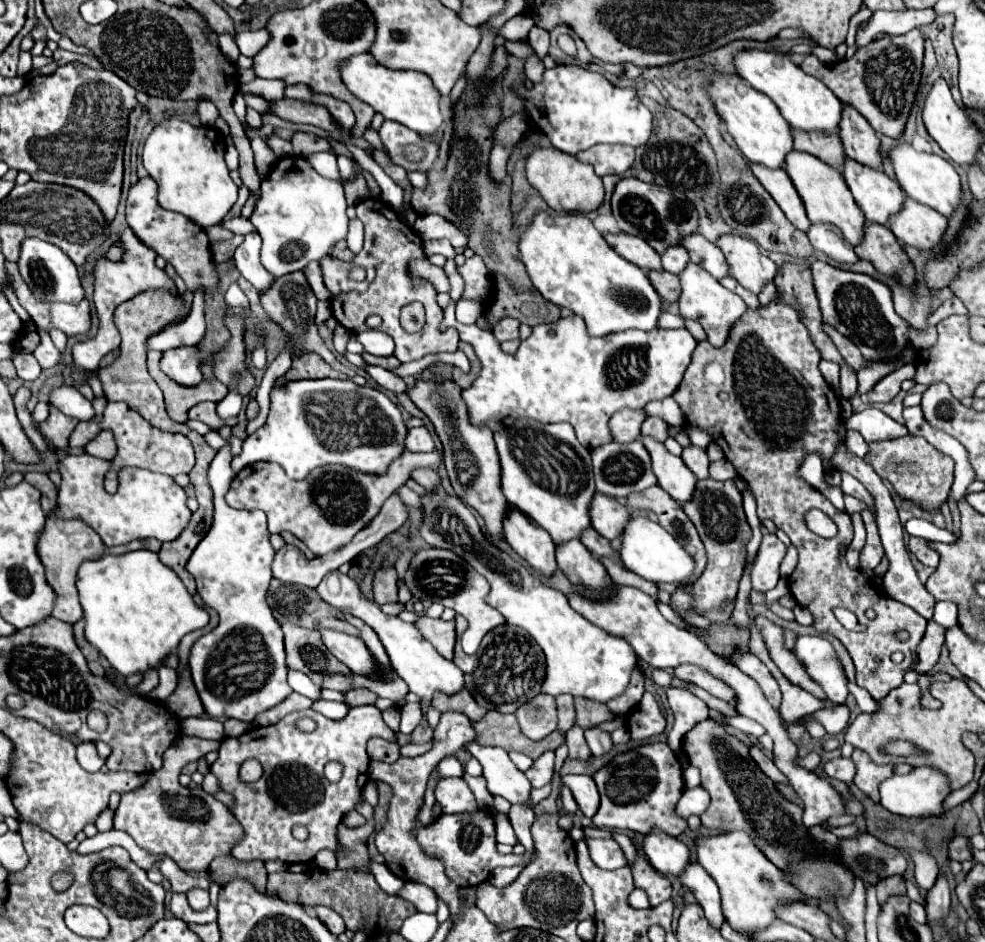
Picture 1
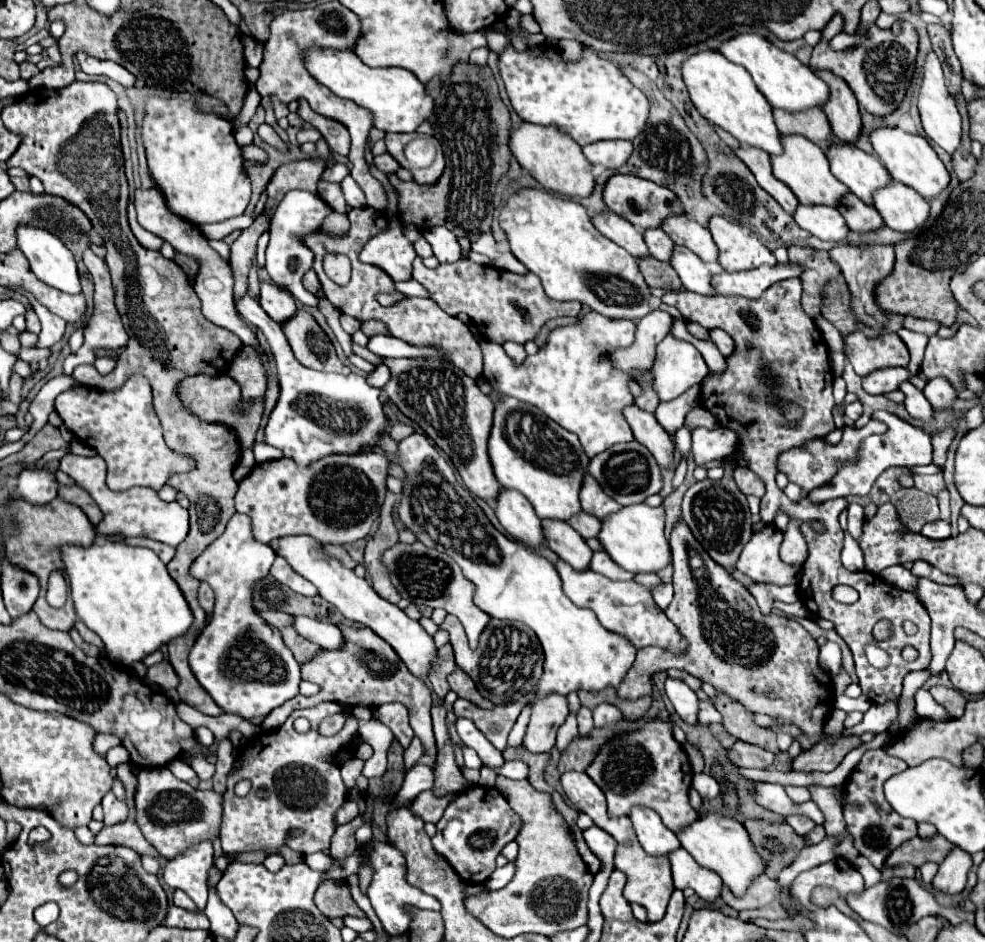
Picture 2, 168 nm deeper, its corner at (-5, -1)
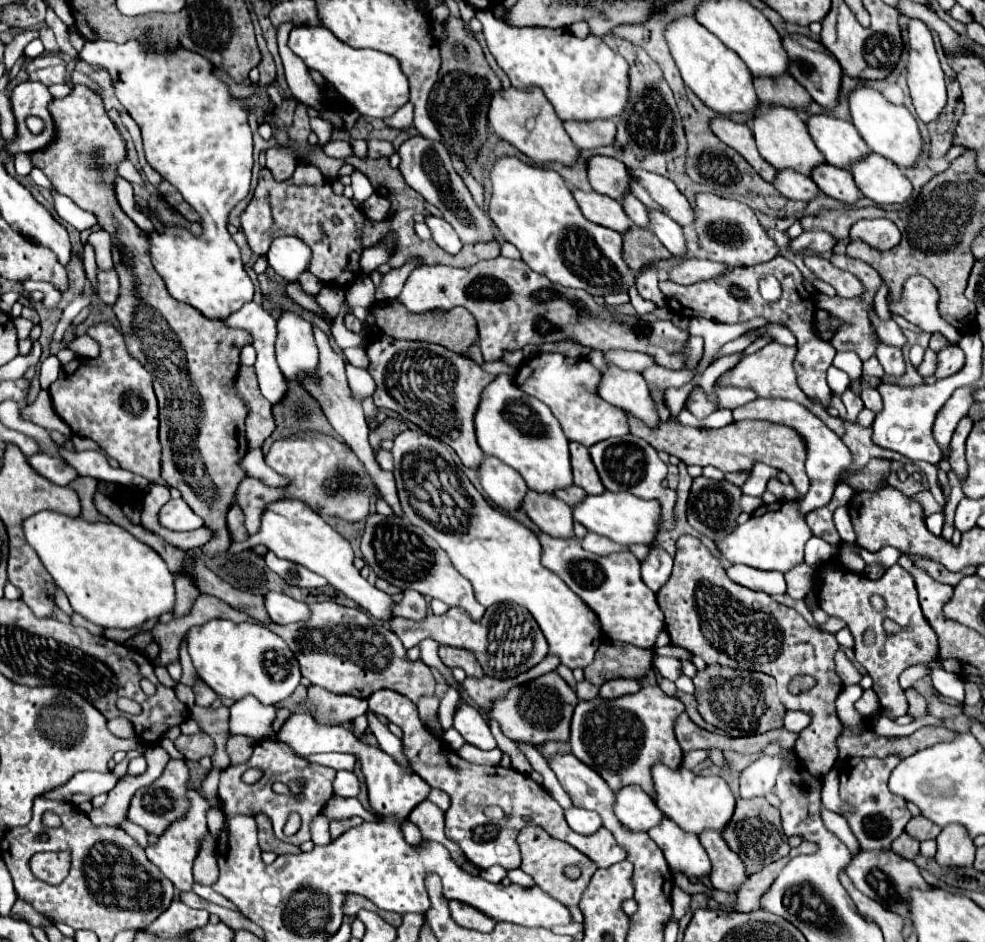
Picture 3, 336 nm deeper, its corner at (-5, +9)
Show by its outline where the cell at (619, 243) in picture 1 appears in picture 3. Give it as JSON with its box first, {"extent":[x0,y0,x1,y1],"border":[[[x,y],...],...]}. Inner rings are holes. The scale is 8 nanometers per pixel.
{"extent":[571,188,631,234],"border":[[[573,188],[571,192],[587,220],[607,226],[611,230],[617,230],[621,234],[629,230],[631,222],[629,222],[627,214],[623,212],[623,206],[617,200],[613,200],[605,194],[597,194],[597,192],[583,192],[579,188]]]}

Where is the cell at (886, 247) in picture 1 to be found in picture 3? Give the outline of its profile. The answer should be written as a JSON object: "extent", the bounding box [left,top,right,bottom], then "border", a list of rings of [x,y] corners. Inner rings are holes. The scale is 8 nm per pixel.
{"extent":[811,162,859,204],"border":[[[823,162],[823,166],[815,166],[811,180],[819,186],[821,192],[833,196],[845,204],[853,204],[859,198],[859,190],[853,182],[853,176],[847,170],[831,166]]]}

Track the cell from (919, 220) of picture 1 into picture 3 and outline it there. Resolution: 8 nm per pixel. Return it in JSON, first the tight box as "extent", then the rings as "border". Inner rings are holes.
{"extent":[849,152,913,206],"border":[[[873,152],[855,160],[849,172],[861,194],[881,206],[901,204],[913,192],[911,182],[903,176],[899,166]]]}

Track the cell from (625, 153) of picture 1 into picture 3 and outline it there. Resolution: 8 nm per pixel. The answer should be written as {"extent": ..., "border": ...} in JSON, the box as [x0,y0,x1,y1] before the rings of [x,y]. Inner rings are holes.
{"extent":[563,118,615,148],"border":[[[597,118],[597,122],[563,122],[567,134],[577,148],[599,148],[611,144],[615,138],[615,122],[609,118]]]}

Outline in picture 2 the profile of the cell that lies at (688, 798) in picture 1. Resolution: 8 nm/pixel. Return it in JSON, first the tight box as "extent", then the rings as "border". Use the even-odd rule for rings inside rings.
{"extent":[693,772,721,800],"border":[[[705,772],[695,774],[695,778],[693,778],[693,788],[699,792],[699,796],[701,796],[703,800],[713,800],[713,798],[721,792],[717,780],[715,780],[713,776],[705,774]]]}

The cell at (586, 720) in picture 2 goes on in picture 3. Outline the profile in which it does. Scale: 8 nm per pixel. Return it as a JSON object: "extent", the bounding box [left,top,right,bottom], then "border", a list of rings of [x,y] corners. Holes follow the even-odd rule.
{"extent":[575,682,599,700],"border":[[[577,682],[575,692],[579,696],[579,700],[589,700],[589,698],[597,698],[599,696],[599,686],[593,686],[591,682]]]}

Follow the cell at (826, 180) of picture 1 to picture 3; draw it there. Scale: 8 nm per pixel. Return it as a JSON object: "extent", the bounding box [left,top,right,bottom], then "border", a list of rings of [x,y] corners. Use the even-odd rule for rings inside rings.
{"extent":[749,106,825,174],"border":[[[769,106],[767,112],[757,112],[749,122],[751,132],[755,136],[755,144],[759,154],[775,168],[791,168],[795,172],[801,174],[811,174],[811,170],[815,166],[819,166],[821,162],[825,162],[823,154],[817,150],[815,142],[811,140],[805,122],[801,120],[801,116],[797,114],[797,110],[793,108],[785,108],[785,106]]]}

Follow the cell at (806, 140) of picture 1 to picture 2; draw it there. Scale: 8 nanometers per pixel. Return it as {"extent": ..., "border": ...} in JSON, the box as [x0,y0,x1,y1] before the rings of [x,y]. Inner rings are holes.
{"extent":[773,108,835,150],"border":[[[811,108],[807,112],[797,112],[797,114],[791,114],[785,110],[773,110],[773,114],[781,134],[801,134],[823,150],[835,144],[831,124],[819,108]]]}

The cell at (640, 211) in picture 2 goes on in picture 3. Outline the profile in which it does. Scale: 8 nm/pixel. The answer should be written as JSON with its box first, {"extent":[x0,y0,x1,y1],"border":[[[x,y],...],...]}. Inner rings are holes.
{"extent":[587,156,629,200],"border":[[[591,156],[587,160],[587,178],[595,192],[619,200],[629,192],[629,174],[623,162],[607,156]]]}

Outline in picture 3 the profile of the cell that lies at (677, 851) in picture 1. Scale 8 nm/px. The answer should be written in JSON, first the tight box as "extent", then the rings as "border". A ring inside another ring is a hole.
{"extent":[613,784,663,832],"border":[[[635,784],[623,786],[615,794],[613,810],[621,824],[625,824],[633,832],[647,832],[649,828],[657,826],[657,822],[661,822],[663,818],[661,810],[653,804],[651,796]]]}

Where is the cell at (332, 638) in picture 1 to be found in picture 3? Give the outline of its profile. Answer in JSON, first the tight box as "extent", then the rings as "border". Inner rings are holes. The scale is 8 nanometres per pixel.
{"extent":[263,592,309,624],"border":[[[281,592],[273,594],[263,594],[265,610],[269,618],[277,624],[291,624],[291,622],[301,622],[309,616],[309,608],[305,602],[293,600],[291,596],[285,596]]]}

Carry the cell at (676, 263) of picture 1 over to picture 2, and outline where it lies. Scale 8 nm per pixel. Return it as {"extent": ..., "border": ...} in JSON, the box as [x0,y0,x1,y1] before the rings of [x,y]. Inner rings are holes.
{"extent":[643,228,673,262],"border":[[[661,228],[649,230],[643,236],[645,236],[645,242],[649,246],[651,256],[661,260],[661,262],[669,262],[669,256],[673,254],[673,240],[669,240],[669,236]]]}

